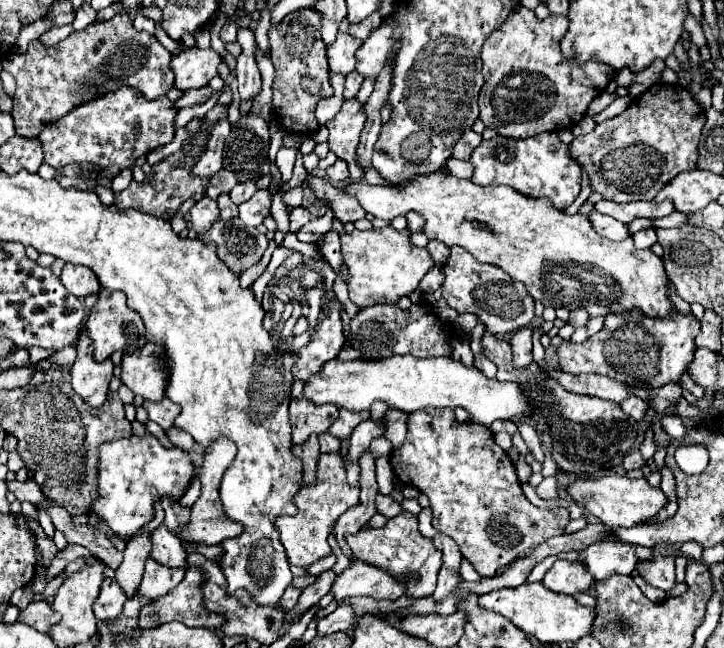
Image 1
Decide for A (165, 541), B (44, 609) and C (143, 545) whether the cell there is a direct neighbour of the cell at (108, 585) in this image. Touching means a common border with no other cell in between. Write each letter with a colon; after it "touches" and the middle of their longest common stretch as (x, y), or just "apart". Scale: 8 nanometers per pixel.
A: apart
B: apart
C: touches (121, 588)

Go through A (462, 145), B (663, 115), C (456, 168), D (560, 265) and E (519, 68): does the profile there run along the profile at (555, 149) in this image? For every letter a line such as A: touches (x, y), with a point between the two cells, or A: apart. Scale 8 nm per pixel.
A: touches (474, 149)
B: touches (573, 158)
C: touches (473, 168)
D: touches (518, 192)
E: touches (526, 138)

